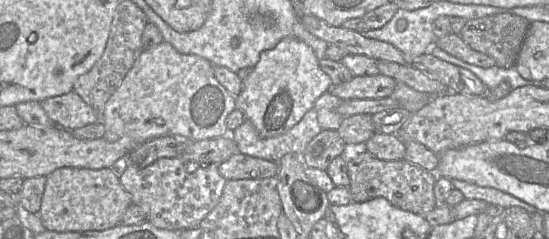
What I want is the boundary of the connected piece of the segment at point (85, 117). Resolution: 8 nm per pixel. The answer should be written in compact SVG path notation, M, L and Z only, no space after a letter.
M75 91L48 98L41 105L56 126L69 131L100 120L93 107L85 103Z

